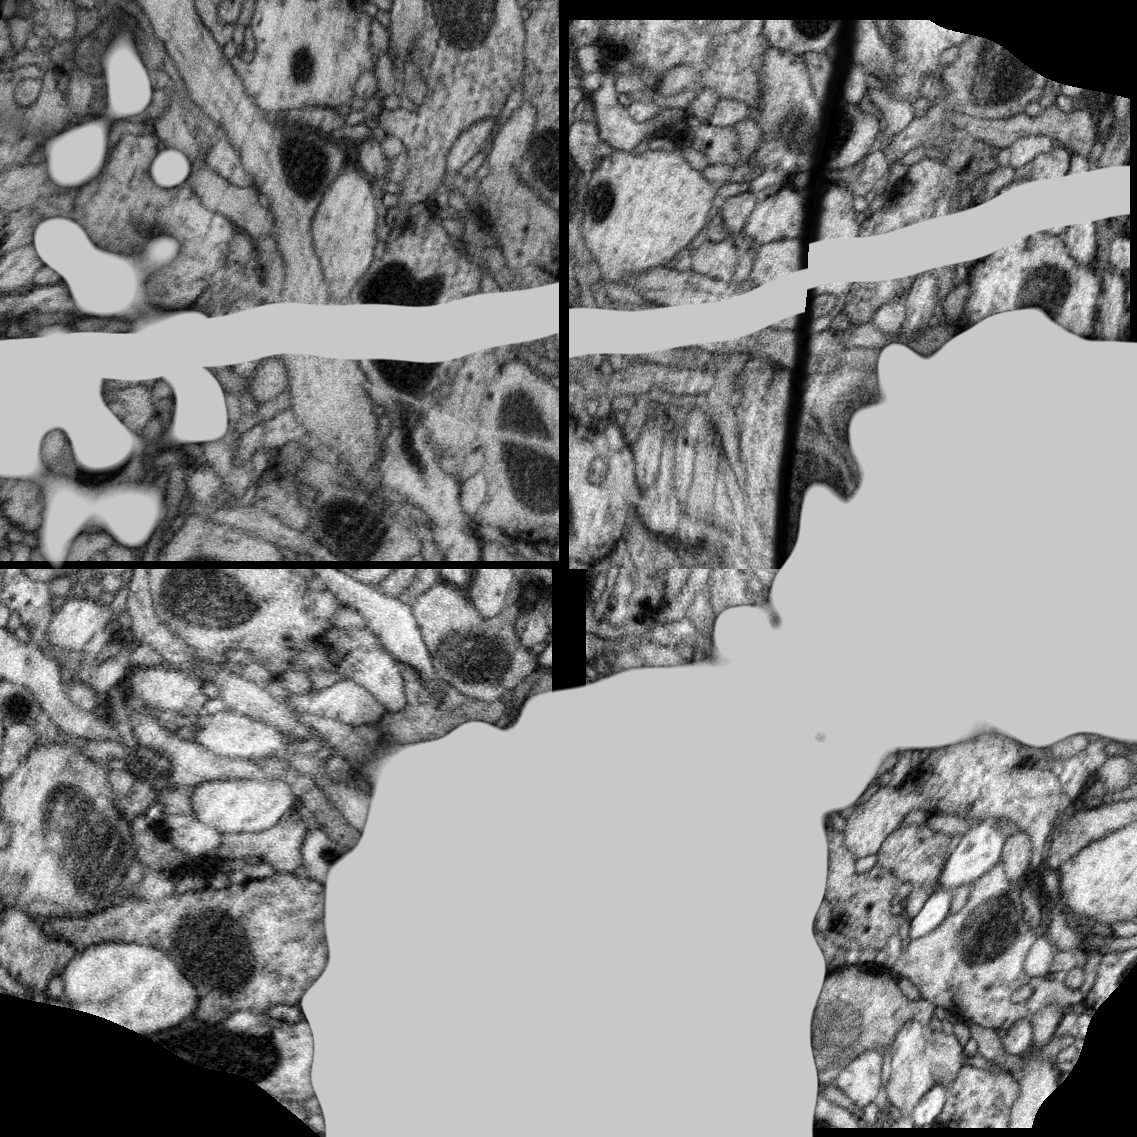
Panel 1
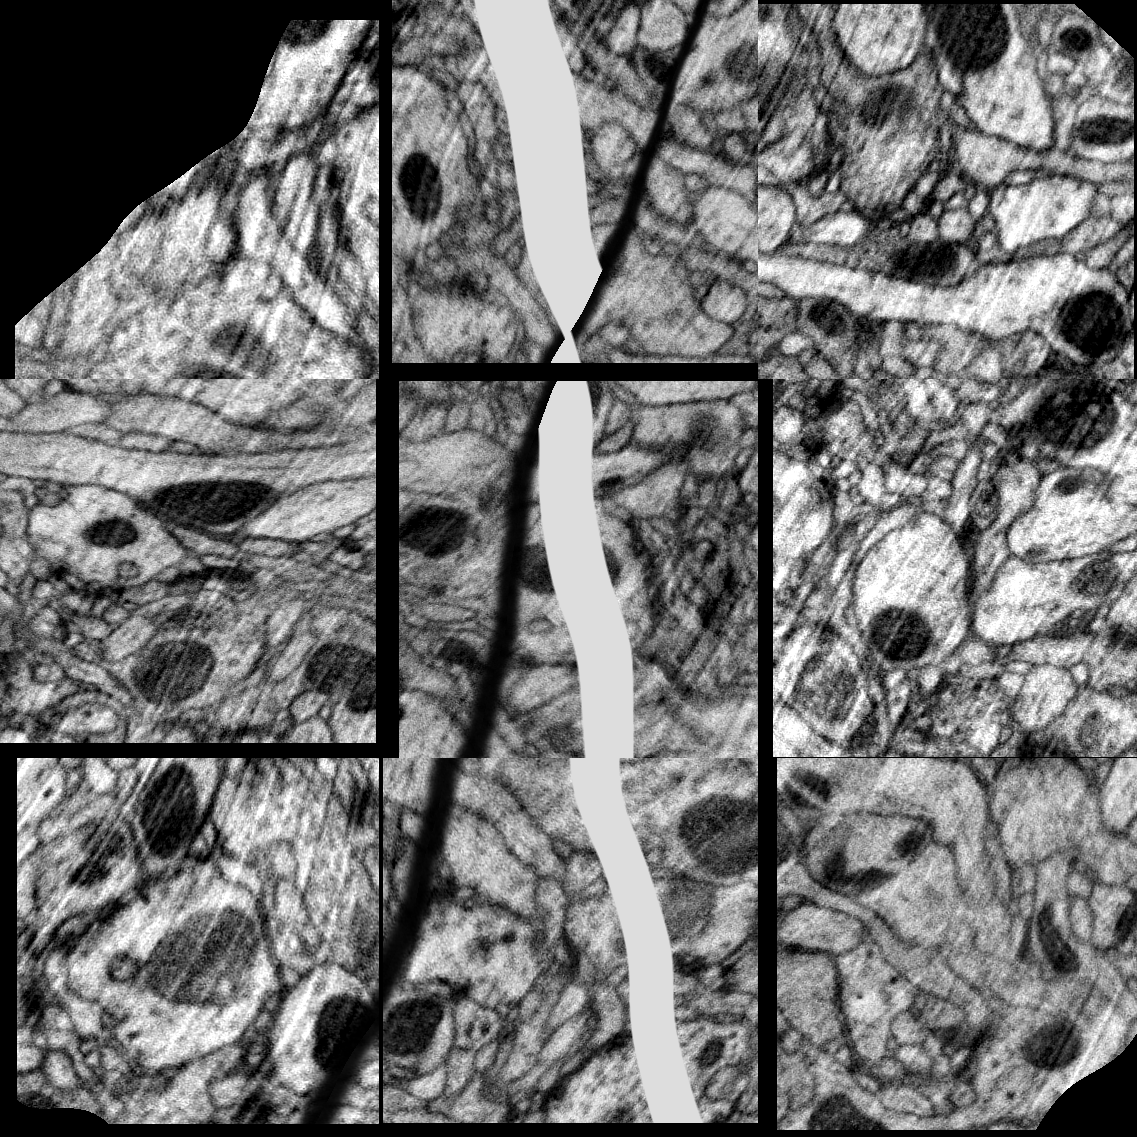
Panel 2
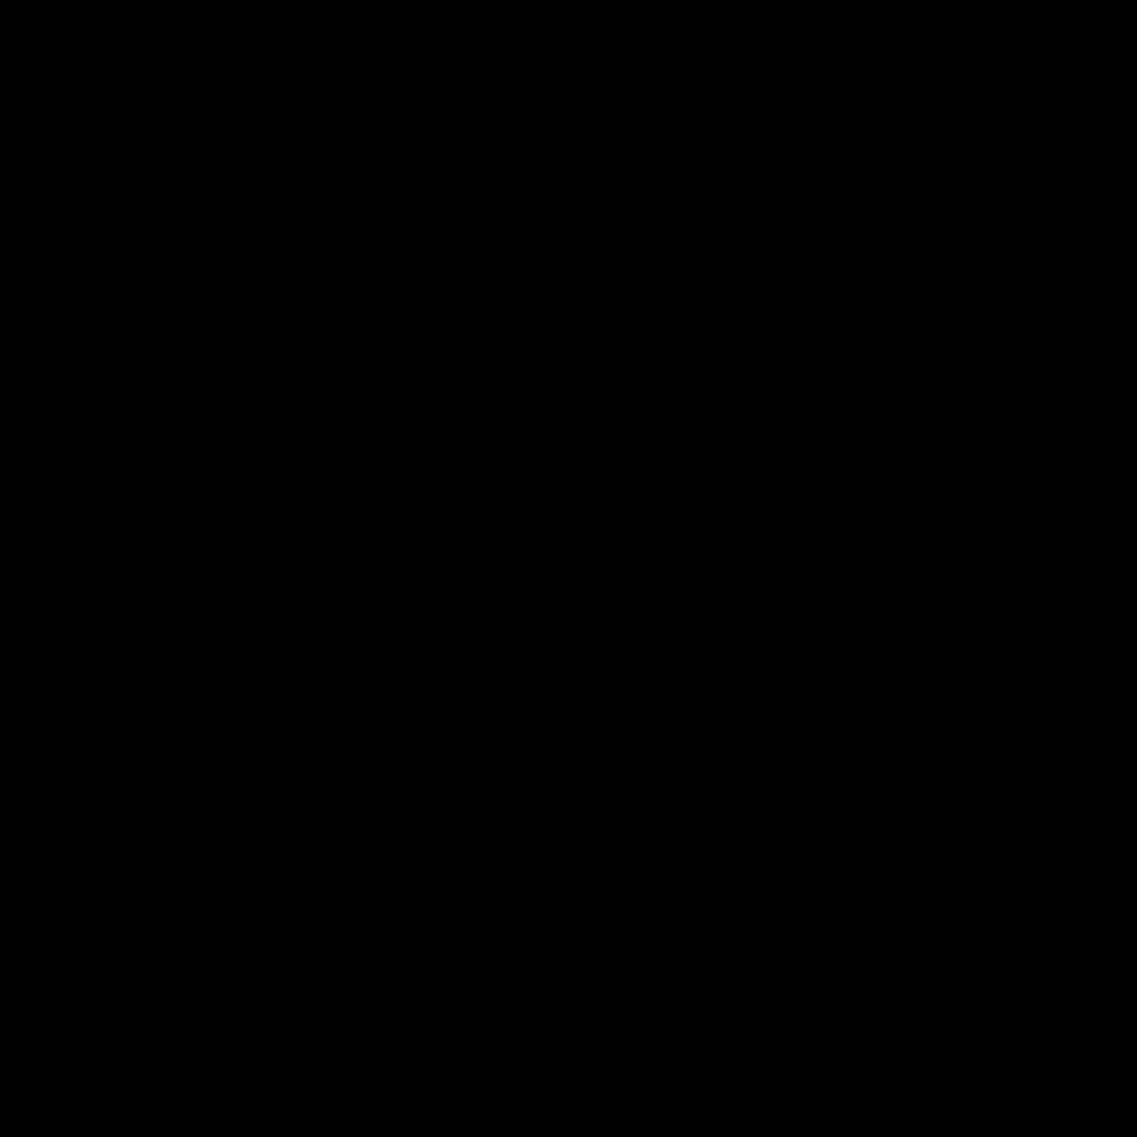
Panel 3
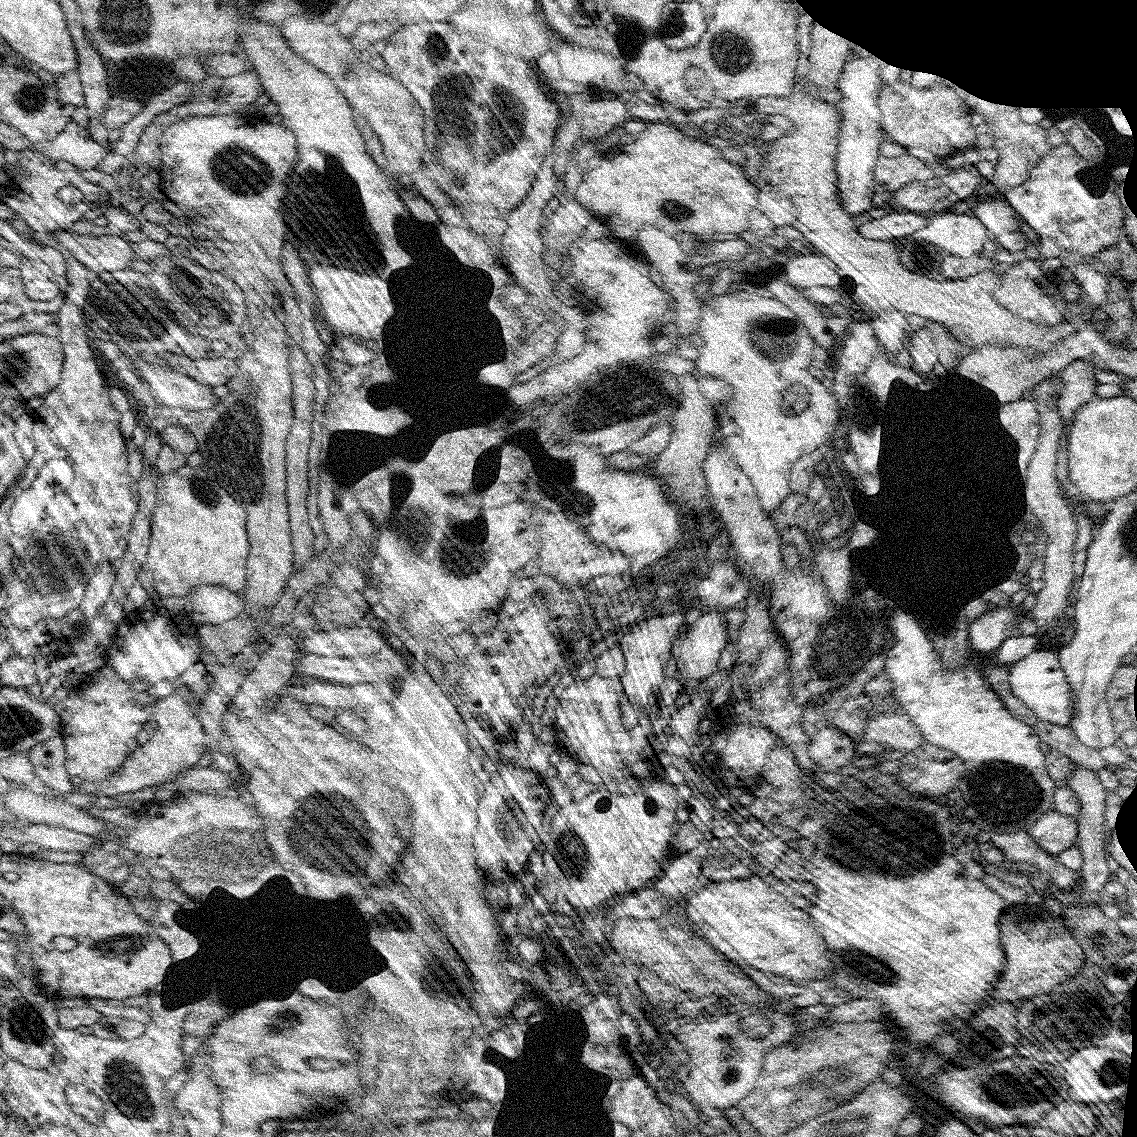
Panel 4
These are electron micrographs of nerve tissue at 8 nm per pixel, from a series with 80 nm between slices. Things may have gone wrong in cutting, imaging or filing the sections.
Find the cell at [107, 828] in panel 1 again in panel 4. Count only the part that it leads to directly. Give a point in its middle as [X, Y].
[876, 280]

